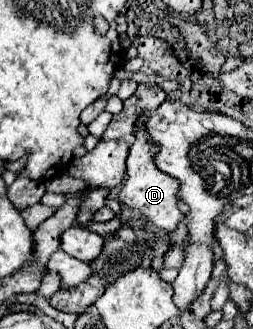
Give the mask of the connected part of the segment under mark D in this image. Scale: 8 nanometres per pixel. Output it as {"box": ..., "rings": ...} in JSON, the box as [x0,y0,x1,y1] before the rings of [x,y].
{"box":[119,112,185,268],"rings":[[[141,112],[139,118],[141,120],[137,120],[137,124],[135,124],[135,144],[131,146],[129,158],[127,158],[127,180],[123,182],[123,190],[119,192],[119,202],[121,202],[121,206],[129,208],[135,216],[141,214],[143,222],[149,220],[151,224],[155,224],[157,228],[165,230],[171,236],[173,248],[165,254],[163,266],[165,268],[179,268],[181,262],[183,262],[183,248],[185,248],[185,244],[177,242],[179,240],[177,238],[177,230],[179,230],[179,226],[185,224],[185,212],[181,210],[179,198],[175,196],[179,184],[175,184],[175,180],[171,180],[171,176],[163,174],[155,166],[155,154],[159,152],[159,148],[153,144],[151,136],[147,134],[147,128],[145,128],[147,114]]]}

